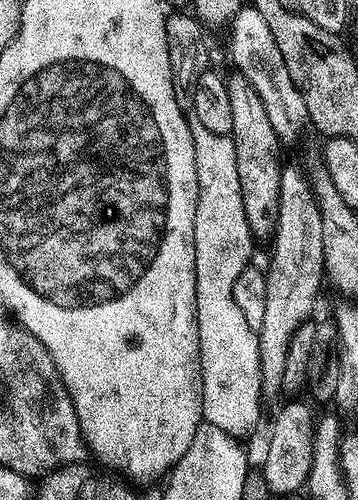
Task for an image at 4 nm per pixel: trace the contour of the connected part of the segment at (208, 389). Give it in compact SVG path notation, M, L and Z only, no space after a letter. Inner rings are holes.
M189 113L187 115L190 136L194 140L194 160L198 172L198 200L196 201L196 215L194 216L194 248L196 249L196 323L198 324L198 340L200 341L200 375L202 376L202 418L207 425L214 428L222 428L231 438L247 440L255 434L260 425L260 402L262 403L262 391L260 389L260 336L257 330L250 328L242 317L238 304L234 304L234 280L238 280L239 274L250 265L248 258L252 254L254 239L252 230L246 220L246 208L242 208L242 184L238 184L238 156L234 156L234 140L227 134L210 132L198 121L198 116Z

